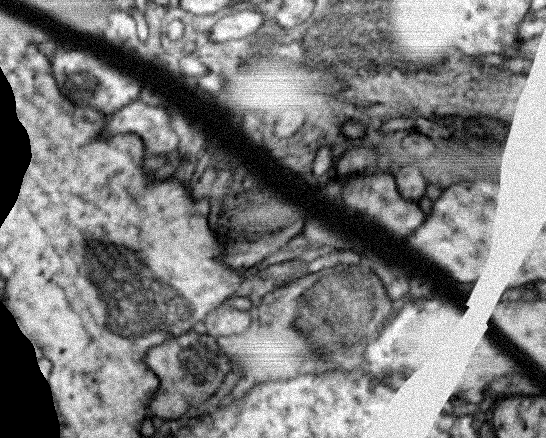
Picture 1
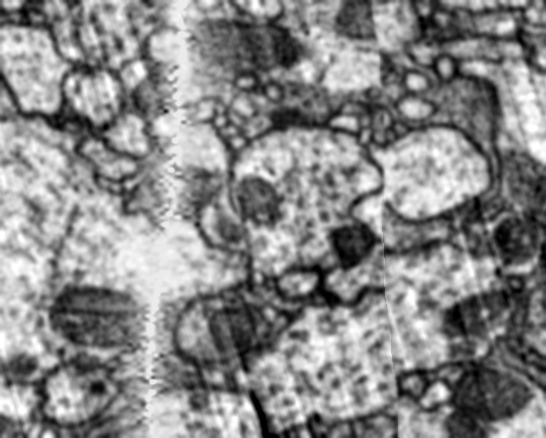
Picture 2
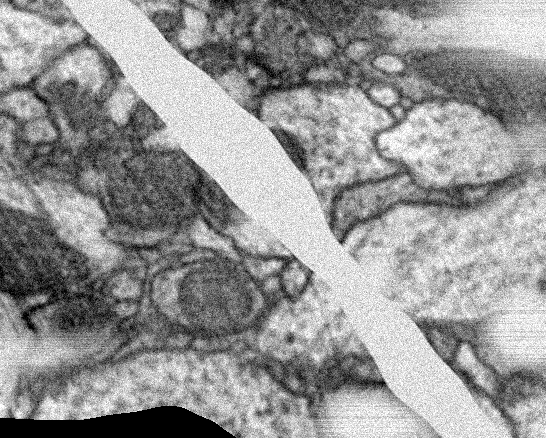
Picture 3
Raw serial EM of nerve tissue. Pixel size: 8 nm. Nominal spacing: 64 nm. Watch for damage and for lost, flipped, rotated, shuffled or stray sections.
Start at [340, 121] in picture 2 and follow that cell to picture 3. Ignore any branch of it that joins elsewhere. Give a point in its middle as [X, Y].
[320, 74]

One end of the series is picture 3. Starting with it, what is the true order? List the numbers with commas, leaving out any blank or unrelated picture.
3, 1, 2

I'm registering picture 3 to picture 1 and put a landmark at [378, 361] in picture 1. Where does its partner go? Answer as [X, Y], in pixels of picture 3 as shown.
[260, 350]

